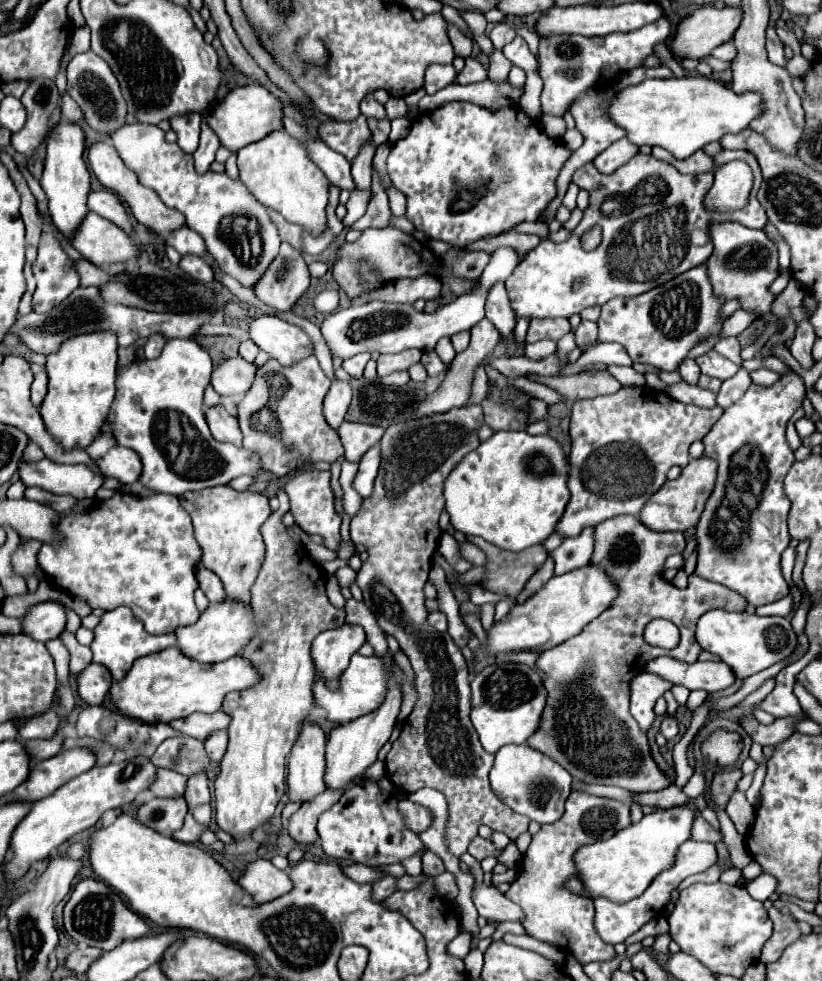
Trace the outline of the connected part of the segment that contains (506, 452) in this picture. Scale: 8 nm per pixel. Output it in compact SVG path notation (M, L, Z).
M496 431L474 451L464 455L464 459L450 471L444 481L444 499L450 525L464 535L482 537L500 549L522 551L536 543L544 543L554 531L556 519L560 519L570 499L566 483L568 455L556 439L550 435L530 435L526 431Z

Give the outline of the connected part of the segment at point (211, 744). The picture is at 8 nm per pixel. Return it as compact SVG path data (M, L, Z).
M222 729L222 731L214 731L206 741L206 751L210 755L212 761L220 761L226 753L226 743L228 743L228 731Z

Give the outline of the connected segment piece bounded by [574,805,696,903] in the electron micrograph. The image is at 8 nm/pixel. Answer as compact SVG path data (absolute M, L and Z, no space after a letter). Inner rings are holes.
M680 805L680 807L670 807L670 809L656 809L648 815L642 817L640 823L634 823L622 831L618 831L616 835L612 835L606 841L598 841L592 845L584 845L576 851L574 855L574 863L580 871L580 879L586 885L586 889L590 891L592 899L594 897L608 897L616 903L628 901L632 897L638 897L642 891L648 889L648 885L666 869L670 869L676 861L676 851L678 847L690 839L690 829L694 823L694 809L688 805Z

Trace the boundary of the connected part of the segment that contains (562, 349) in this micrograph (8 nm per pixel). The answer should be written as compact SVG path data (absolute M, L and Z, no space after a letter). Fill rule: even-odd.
M573 331L567 333L557 343L558 357L562 362L568 363L568 354L577 347Z

